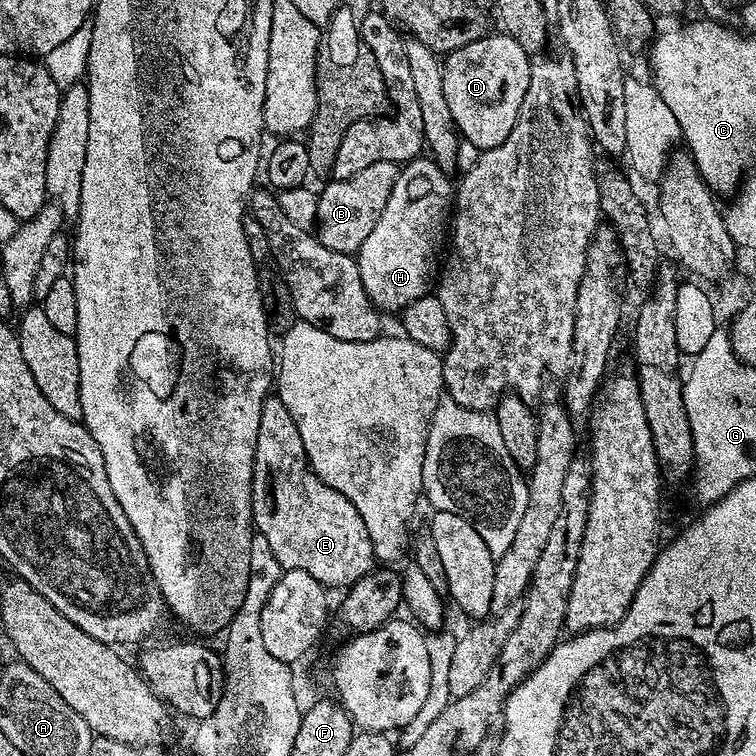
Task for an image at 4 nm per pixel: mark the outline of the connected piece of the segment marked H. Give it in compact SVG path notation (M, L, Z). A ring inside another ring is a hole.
M433 159L409 160L401 167L394 182L394 190L390 190L390 202L386 202L382 218L374 222L374 230L370 230L366 242L362 242L359 252L355 253L358 274L362 274L362 286L366 286L370 302L381 313L399 314L406 306L410 306L410 302L433 291L438 280L438 265L442 260L440 251L446 248L446 233L450 228L450 213L454 208L454 184L448 180L449 177Z

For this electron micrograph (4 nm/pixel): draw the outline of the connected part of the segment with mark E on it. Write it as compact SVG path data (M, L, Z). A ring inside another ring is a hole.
M278 398L265 399L264 409L260 415L260 425L256 433L256 457L252 463L252 522L255 531L259 535L266 538L266 542L270 542L270 550L274 550L274 558L279 562L281 569L284 570L306 570L306 574L310 574L314 578L318 578L318 582L323 584L325 589L340 588L347 589L354 582L358 582L366 573L373 571L374 553L372 550L372 539L366 530L366 522L362 522L362 514L358 514L356 507L342 494L338 494L330 486L326 486L316 477L312 471L306 450L302 446L302 434L298 434L298 426L294 422L294 418L290 418L290 414L286 410L286 406Z

